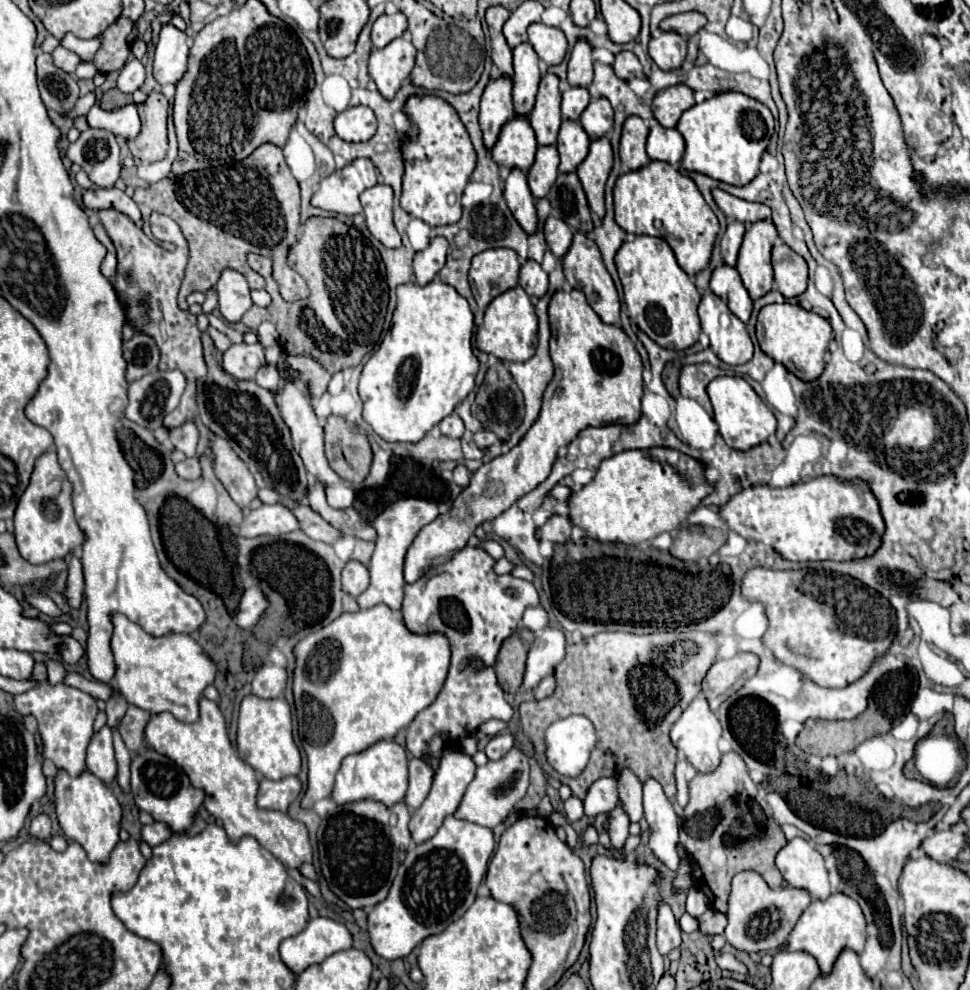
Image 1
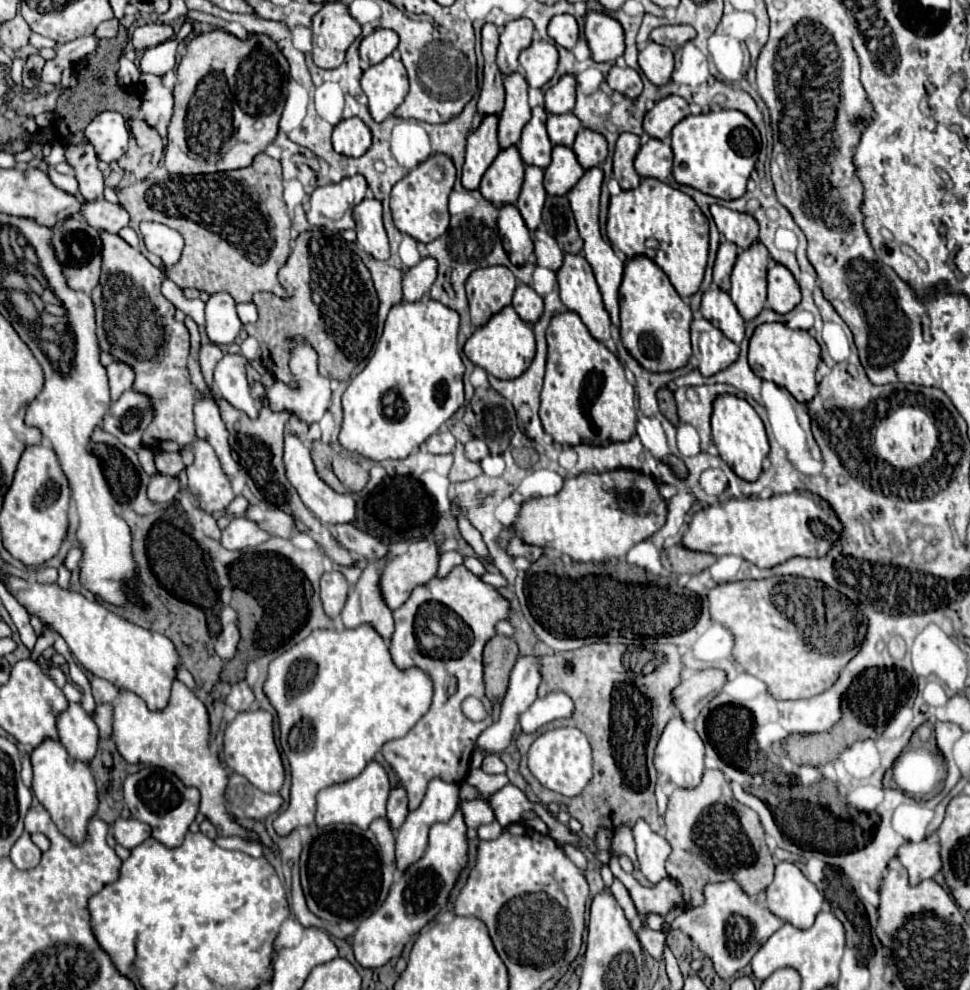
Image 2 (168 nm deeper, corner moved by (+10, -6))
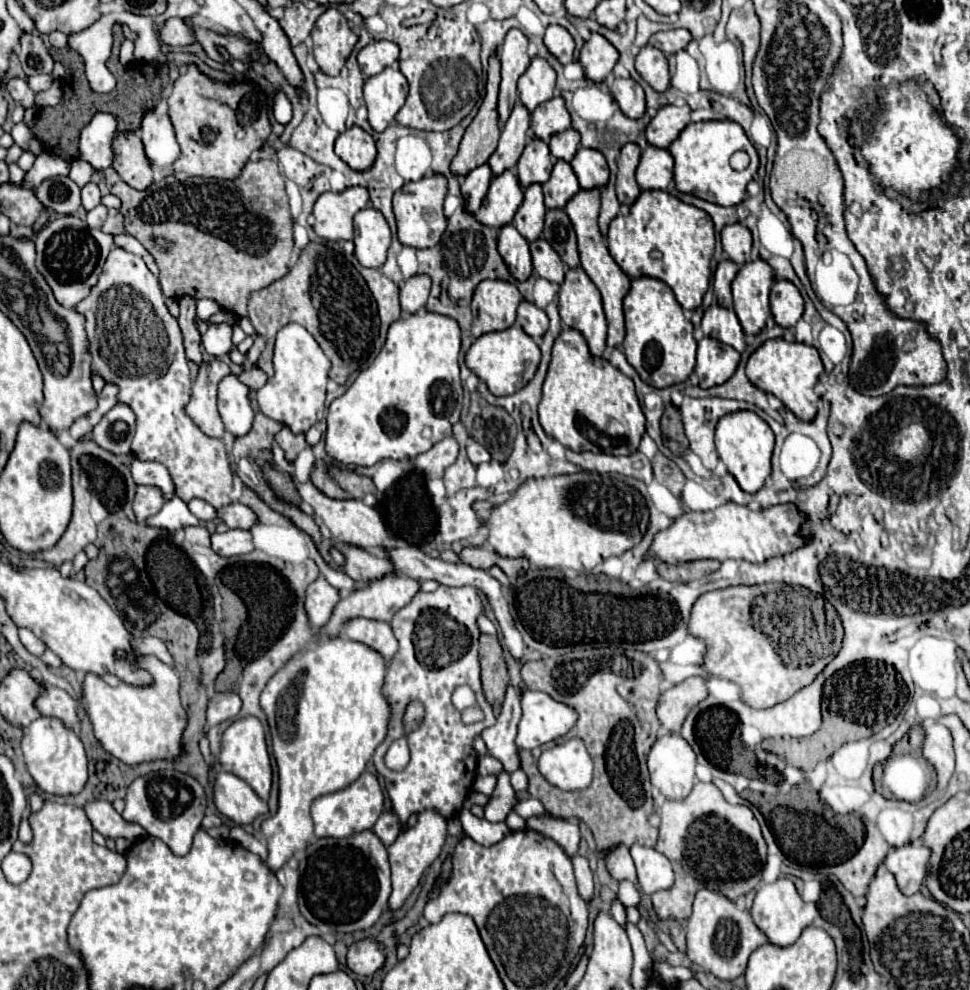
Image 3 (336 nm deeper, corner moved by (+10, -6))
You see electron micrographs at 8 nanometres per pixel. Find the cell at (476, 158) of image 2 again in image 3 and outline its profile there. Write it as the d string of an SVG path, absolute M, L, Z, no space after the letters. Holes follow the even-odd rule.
M480 166L478 170L472 170L464 182L462 182L462 196L466 200L466 210L476 214L476 210L480 208L482 200L486 198L486 192L488 192L488 186L490 186L490 180L492 180L492 174L490 174L490 166Z

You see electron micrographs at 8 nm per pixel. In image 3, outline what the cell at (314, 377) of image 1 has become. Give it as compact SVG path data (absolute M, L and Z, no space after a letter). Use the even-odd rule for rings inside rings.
M282 428L278 434L276 434L276 442L280 444L280 448L286 452L286 460L288 462L294 462L298 452L302 452L304 448L308 448L308 442L304 440L304 436L296 436L290 432L290 428Z

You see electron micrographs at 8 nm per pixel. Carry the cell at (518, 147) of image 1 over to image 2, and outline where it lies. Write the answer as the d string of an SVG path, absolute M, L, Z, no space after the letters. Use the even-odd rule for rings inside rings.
M508 146L498 152L486 174L480 182L480 192L494 206L514 204L520 186L524 182L524 162L518 152L518 146Z

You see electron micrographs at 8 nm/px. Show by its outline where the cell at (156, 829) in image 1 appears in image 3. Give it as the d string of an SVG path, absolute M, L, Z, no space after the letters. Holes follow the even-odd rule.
M92 800L84 806L84 812L88 816L88 820L92 822L94 830L100 832L102 836L110 836L110 838L128 838L132 842L138 842L142 838L146 838L146 830L138 824L130 824L126 822L114 808L110 802L106 800Z

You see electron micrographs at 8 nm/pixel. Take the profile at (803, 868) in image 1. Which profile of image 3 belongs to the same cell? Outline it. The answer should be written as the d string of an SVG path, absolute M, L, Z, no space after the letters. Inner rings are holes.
M782 876L774 884L762 886L756 892L756 898L754 898L754 904L750 908L750 914L752 914L752 920L758 926L758 930L768 938L768 942L772 946L786 948L786 946L794 944L798 940L798 936L802 934L802 930L812 924L812 920L818 916L818 908L816 908L816 904L806 904L800 898L800 894L796 892L792 880Z

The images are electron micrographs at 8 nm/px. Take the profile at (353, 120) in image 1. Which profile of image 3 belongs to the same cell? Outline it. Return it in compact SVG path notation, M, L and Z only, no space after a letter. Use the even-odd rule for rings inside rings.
M352 126L336 140L336 154L356 172L370 170L376 160L376 144L370 134L366 134L362 128Z

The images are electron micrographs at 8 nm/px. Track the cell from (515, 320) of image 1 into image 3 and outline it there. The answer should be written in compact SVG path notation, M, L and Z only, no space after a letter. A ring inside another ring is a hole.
M512 326L510 330L502 332L484 334L466 352L466 366L480 380L486 382L488 390L494 396L508 396L522 390L534 378L538 364L540 364L540 348L520 326Z

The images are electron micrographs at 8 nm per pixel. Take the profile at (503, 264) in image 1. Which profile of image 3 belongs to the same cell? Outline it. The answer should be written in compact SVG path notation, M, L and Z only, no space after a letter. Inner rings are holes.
M486 280L478 286L472 298L474 324L472 336L506 330L516 322L516 308L522 302L518 288L502 280Z

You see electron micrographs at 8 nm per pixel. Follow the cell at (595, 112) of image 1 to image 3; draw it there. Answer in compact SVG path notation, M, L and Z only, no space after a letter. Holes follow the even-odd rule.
M580 148L574 156L574 160L570 162L578 184L582 190L604 190L608 184L608 166L606 160L602 158L602 154L598 154L598 150L588 150L588 148Z

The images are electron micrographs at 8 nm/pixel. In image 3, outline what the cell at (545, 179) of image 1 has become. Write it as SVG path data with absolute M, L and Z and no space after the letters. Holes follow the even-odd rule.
M528 186L524 192L524 202L518 208L512 224L528 242L534 242L542 234L544 214L546 214L546 206L540 186Z

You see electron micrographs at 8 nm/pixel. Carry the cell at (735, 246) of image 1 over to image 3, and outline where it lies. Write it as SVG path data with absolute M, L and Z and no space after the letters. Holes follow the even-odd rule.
M724 260L718 264L716 274L714 274L714 292L718 298L718 304L722 308L732 308L732 292L730 292L730 284L734 280L738 272L738 266L730 260Z

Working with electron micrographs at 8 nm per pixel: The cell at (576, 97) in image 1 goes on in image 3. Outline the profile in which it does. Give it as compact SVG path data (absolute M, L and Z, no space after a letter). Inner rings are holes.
M570 128L570 130L564 130L562 134L554 134L554 138L550 138L550 154L554 160L564 160L564 162L570 162L580 146L580 134Z

